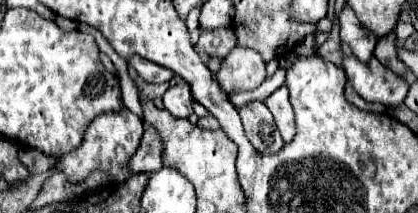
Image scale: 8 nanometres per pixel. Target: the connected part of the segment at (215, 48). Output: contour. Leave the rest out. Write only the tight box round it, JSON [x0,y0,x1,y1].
[195,28,235,58]

